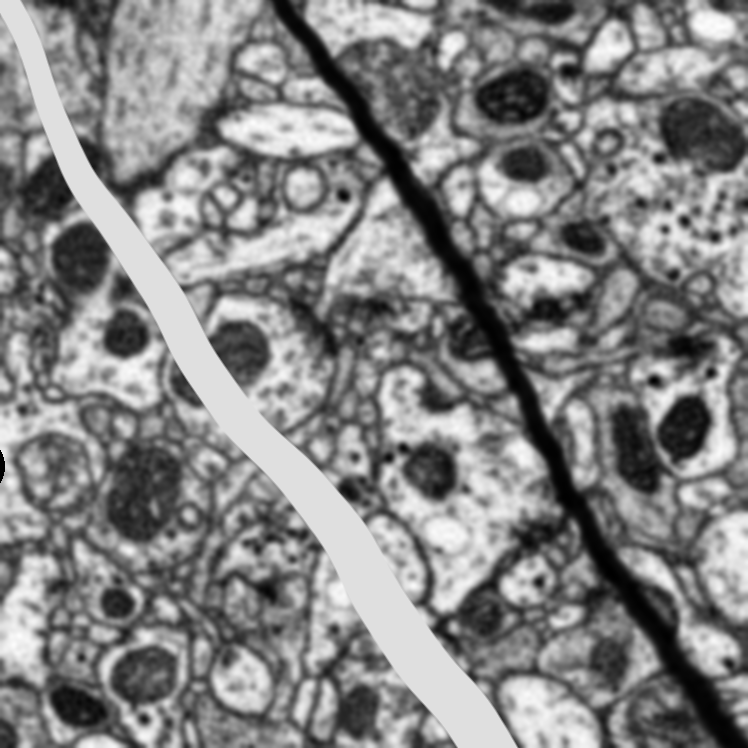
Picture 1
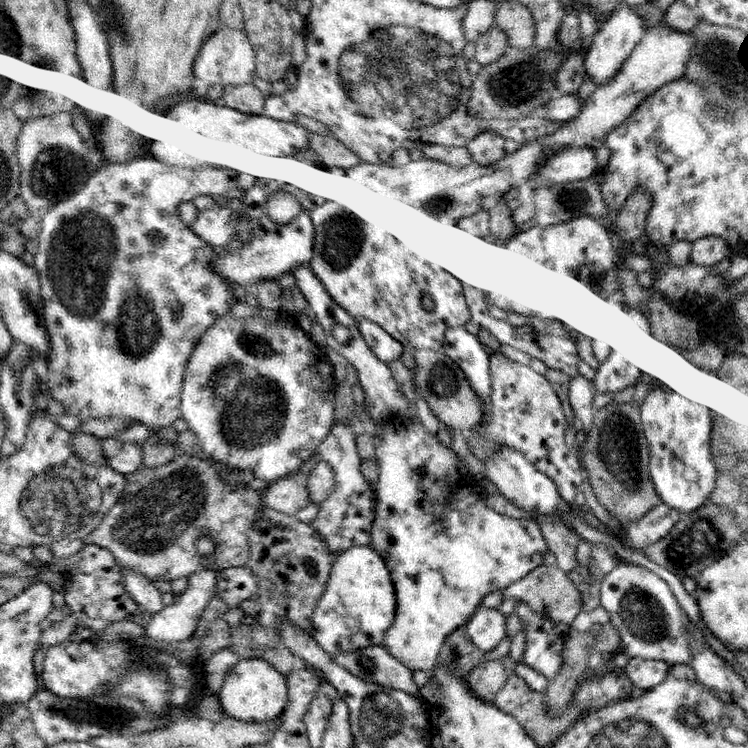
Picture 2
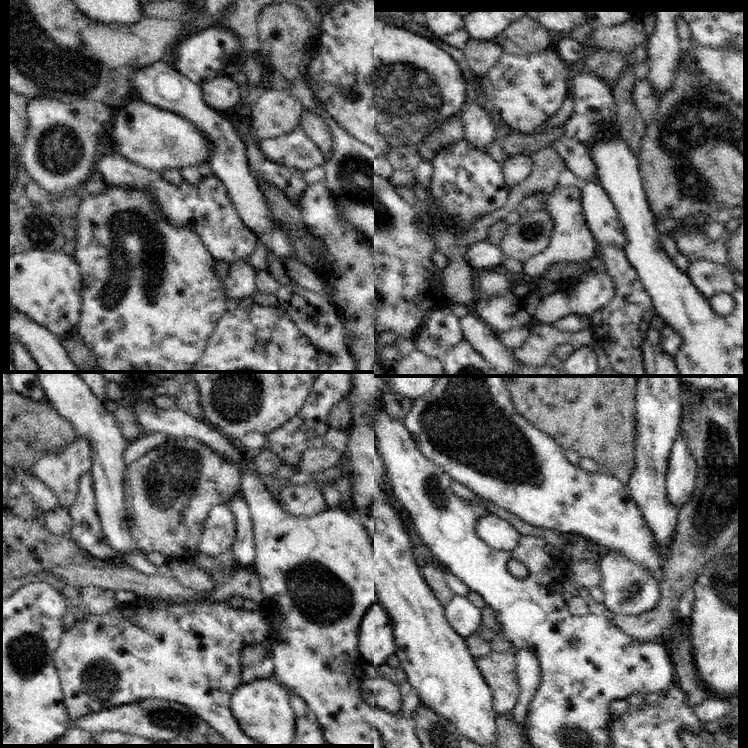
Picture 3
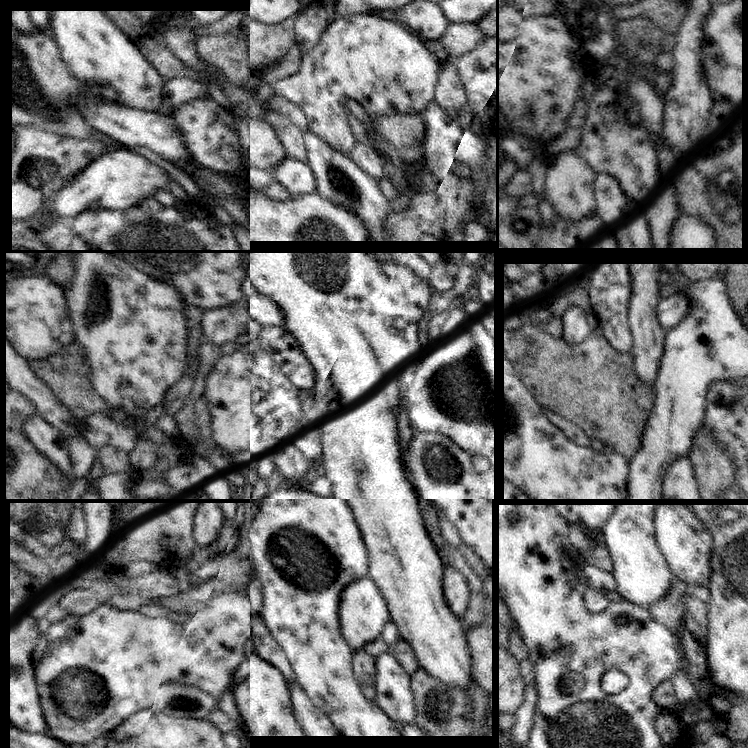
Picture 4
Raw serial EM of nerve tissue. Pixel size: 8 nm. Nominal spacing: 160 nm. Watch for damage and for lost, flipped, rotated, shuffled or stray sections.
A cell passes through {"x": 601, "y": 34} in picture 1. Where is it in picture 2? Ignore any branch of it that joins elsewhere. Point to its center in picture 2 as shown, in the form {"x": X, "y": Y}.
{"x": 618, "y": 38}

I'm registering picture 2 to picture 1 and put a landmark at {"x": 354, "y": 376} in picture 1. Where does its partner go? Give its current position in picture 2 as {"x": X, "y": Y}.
{"x": 346, "y": 408}

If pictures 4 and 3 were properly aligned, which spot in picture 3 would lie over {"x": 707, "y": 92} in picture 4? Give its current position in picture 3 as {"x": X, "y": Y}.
{"x": 673, "y": 110}

